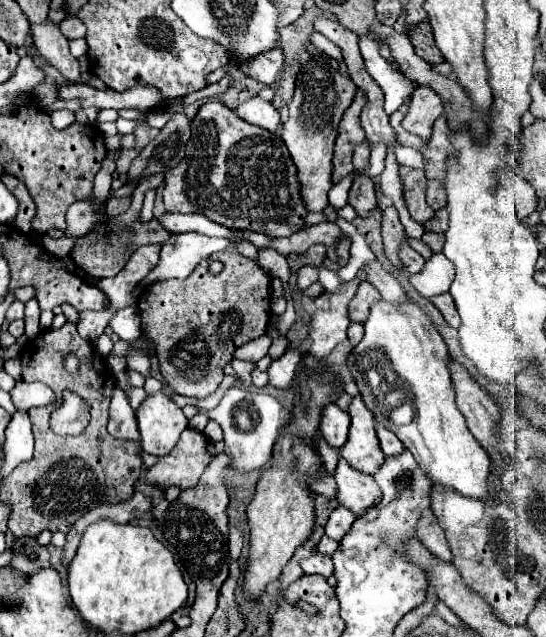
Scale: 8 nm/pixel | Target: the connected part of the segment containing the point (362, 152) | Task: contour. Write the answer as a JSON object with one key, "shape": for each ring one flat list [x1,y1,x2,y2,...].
{"shape":[[365,143,355,147,355,153,353,153,353,165,355,165,355,171,363,171,363,169,369,165,369,149,367,149]]}

